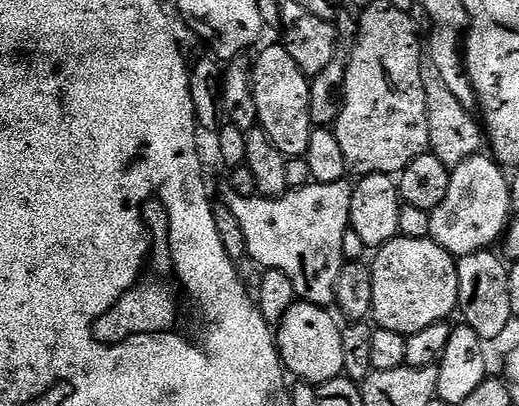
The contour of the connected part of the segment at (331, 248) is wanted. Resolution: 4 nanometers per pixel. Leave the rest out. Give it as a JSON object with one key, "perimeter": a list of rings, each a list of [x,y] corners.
{"perimeter":[[[346,180],[331,184],[311,182],[304,188],[287,191],[281,198],[241,196],[227,191],[224,204],[232,210],[232,214],[236,214],[240,230],[244,230],[246,254],[249,259],[254,260],[262,270],[278,270],[280,274],[288,274],[288,278],[292,278],[294,295],[299,301],[330,306],[335,303],[334,287],[340,278],[340,270],[344,263],[344,234],[351,231],[350,211],[353,193],[354,184]]]}

